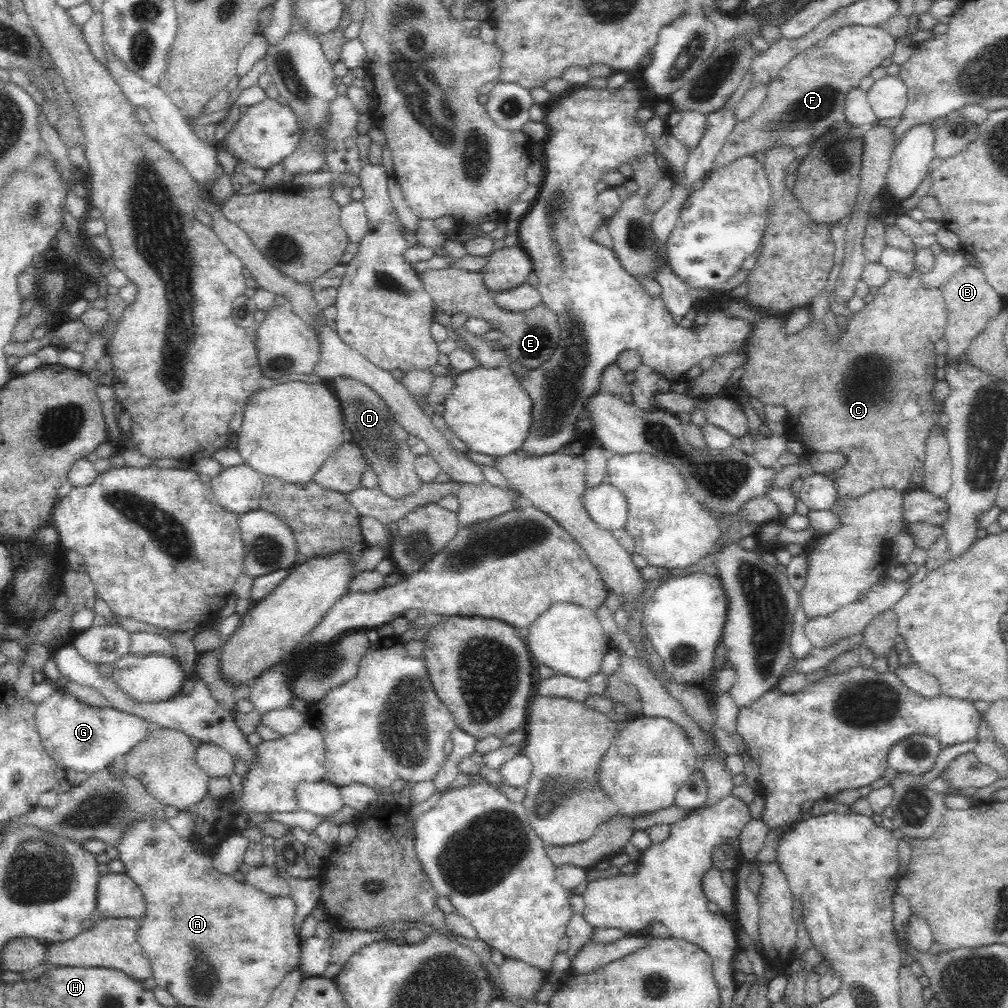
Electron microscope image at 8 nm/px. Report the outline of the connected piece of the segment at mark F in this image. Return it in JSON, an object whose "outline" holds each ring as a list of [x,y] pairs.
{"outline":[[[844,26],[791,58],[790,62],[778,72],[776,79],[768,85],[767,95],[757,111],[747,119],[737,121],[722,150],[713,160],[712,171],[738,158],[754,157],[757,152],[768,153],[779,145],[790,149],[806,146],[826,135],[828,130],[840,128],[846,120],[845,100],[848,92],[856,89],[860,81],[869,76],[872,70],[880,67],[882,60],[892,57],[895,45],[896,39],[877,26]]]}

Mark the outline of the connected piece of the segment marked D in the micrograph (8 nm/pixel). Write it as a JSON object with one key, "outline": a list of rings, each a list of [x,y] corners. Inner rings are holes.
{"outline":[[[338,375],[332,380],[332,393],[340,402],[344,426],[351,431],[352,442],[361,446],[368,464],[378,475],[378,486],[393,500],[402,500],[422,486],[415,471],[415,455],[407,443],[409,432],[397,422],[390,407],[378,393],[355,378]]]}

